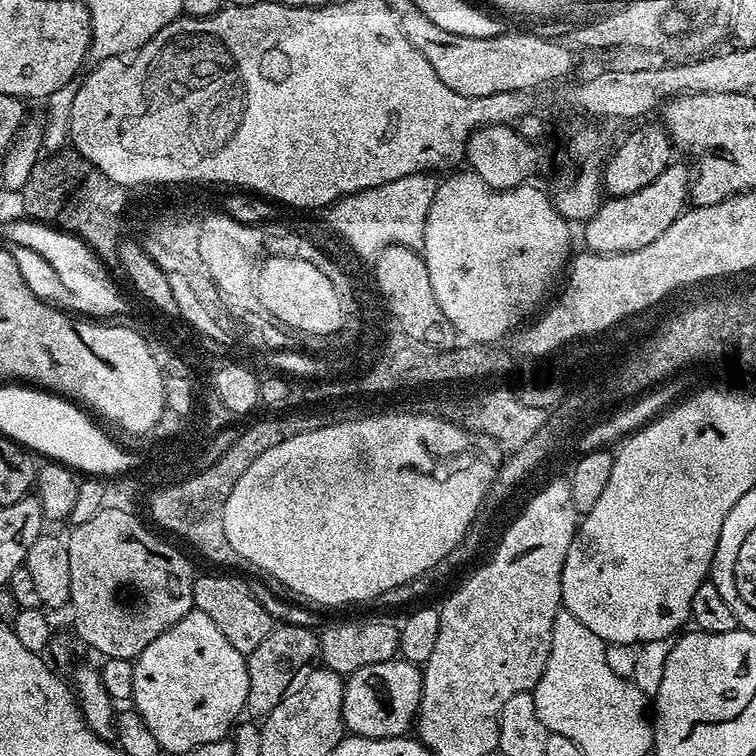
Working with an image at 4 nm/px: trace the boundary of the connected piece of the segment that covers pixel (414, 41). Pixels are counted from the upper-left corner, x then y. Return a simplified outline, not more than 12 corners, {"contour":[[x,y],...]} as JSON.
{"contour":[[426,14],[410,46],[463,96],[543,89],[572,68],[559,39],[450,34]]}

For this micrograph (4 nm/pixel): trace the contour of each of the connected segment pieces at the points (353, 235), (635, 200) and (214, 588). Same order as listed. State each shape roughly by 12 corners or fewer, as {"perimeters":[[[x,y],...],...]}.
{"perimeters":[[[408,174],[333,204],[362,258],[424,245],[439,181]],[[689,165],[605,199],[583,225],[603,256],[642,250],[684,213]],[[197,575],[195,611],[245,654],[274,621],[236,576]]]}

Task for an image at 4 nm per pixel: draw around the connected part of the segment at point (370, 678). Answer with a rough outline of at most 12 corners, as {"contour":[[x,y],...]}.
{"contour":[[393,658],[344,682],[351,735],[403,736],[420,710],[424,673]]}

